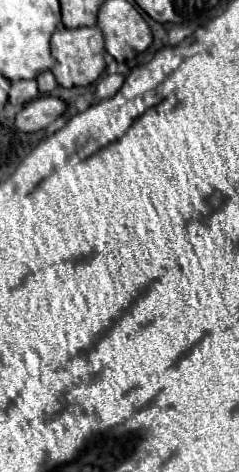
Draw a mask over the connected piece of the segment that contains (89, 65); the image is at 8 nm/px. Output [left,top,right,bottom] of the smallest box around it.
[51,26,105,88]

